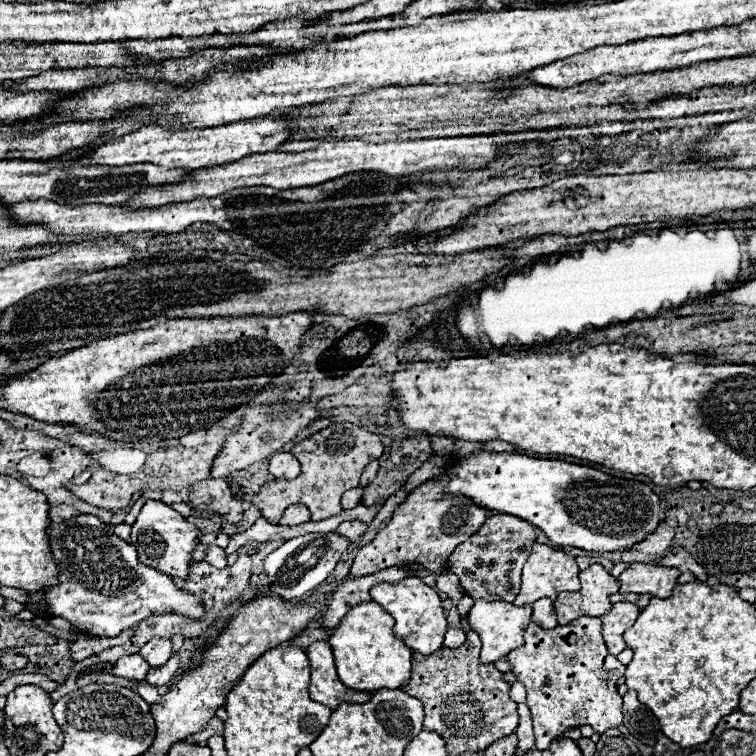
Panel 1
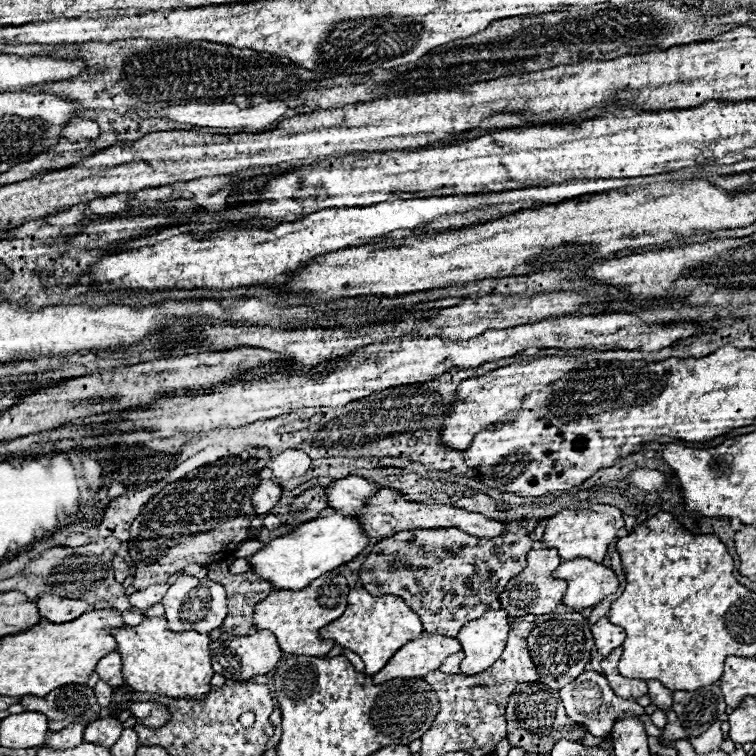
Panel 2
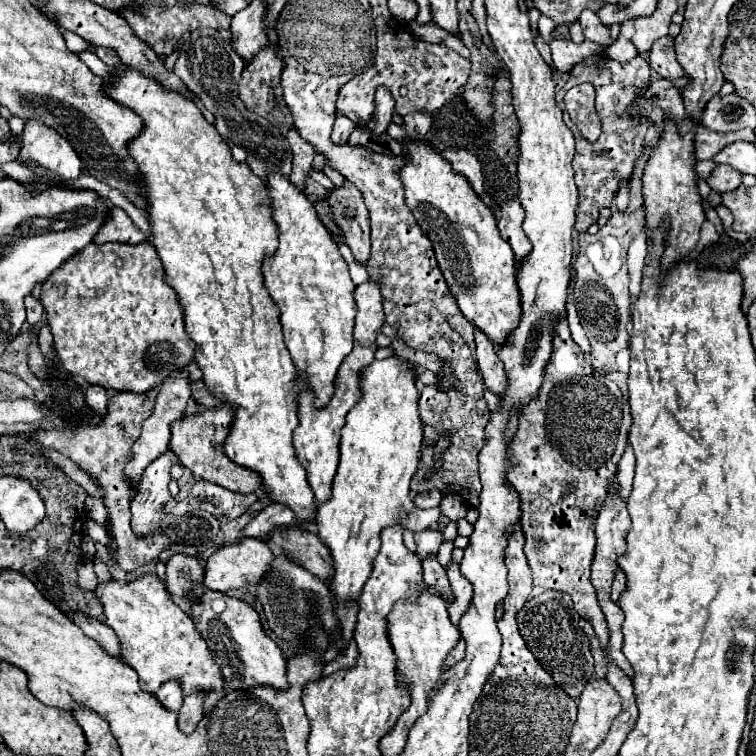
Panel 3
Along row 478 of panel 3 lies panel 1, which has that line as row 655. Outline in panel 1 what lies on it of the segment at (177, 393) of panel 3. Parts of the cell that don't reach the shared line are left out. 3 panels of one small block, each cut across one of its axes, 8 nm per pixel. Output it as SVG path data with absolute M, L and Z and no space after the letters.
M136 654L136 656L124 656L124 658L120 658L116 662L112 674L120 676L120 678L128 678L128 680L140 682L140 680L144 680L144 676L146 676L148 670L150 668L148 668L146 660L140 654Z

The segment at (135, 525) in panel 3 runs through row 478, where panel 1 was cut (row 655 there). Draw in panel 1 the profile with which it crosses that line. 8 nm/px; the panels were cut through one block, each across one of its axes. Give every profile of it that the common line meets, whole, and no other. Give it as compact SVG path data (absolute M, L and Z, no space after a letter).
M156 638L156 640L148 640L138 654L150 664L150 668L160 668L160 666L164 666L168 662L170 650L172 650L170 640Z

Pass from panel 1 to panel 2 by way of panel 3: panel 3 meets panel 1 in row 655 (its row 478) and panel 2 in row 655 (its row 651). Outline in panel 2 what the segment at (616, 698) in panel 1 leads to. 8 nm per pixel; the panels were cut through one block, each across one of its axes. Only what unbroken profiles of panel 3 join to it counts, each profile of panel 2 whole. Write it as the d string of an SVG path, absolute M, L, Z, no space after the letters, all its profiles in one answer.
M600 618L596 624L592 624L592 636L594 636L598 652L602 656L608 656L614 648L622 646L626 632L620 626L610 624L608 618Z

